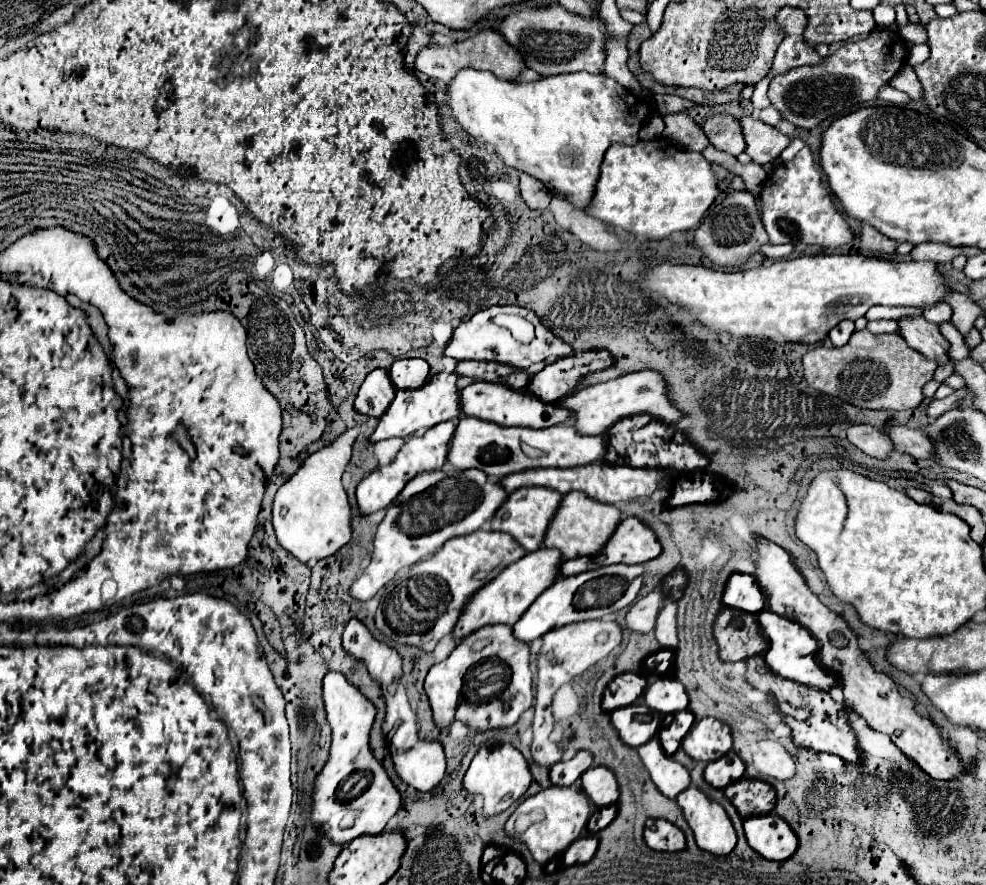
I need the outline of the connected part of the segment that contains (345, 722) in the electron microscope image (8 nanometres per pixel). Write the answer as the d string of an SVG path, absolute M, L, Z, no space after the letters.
M327 672L323 680L323 698L327 720L333 728L333 744L329 762L321 770L313 790L313 822L321 824L323 834L337 842L349 844L363 834L383 832L389 818L401 806L401 794L387 776L385 766L373 756L369 748L369 732L375 720L375 708L341 676L341 672Z

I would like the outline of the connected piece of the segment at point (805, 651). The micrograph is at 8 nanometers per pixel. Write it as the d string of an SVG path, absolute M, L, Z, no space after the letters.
M769 610L759 614L759 624L761 624L765 636L769 638L765 658L773 672L777 672L779 676L785 676L789 680L795 680L799 684L819 688L819 690L831 690L837 686L837 676L829 676L829 672L825 672L825 668L821 668L821 664L817 664L815 656L817 656L819 644L817 644L817 640L813 640L813 636L809 636L807 628L801 628L801 624L797 624L795 620L777 616Z

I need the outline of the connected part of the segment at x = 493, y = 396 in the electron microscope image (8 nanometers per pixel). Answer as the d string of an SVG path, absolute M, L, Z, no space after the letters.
M475 382L461 390L461 406L463 414L477 416L481 420L489 420L501 426L529 426L529 428L545 428L549 424L549 416L545 416L545 402L537 396L521 390L513 390L505 384L493 382Z

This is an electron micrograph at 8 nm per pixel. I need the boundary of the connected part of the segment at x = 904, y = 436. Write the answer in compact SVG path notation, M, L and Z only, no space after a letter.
M889 428L883 430L889 434L889 438L895 442L895 446L907 448L905 452L913 458L923 458L929 460L935 456L935 444L929 440L929 434L925 430L911 430L911 428Z

